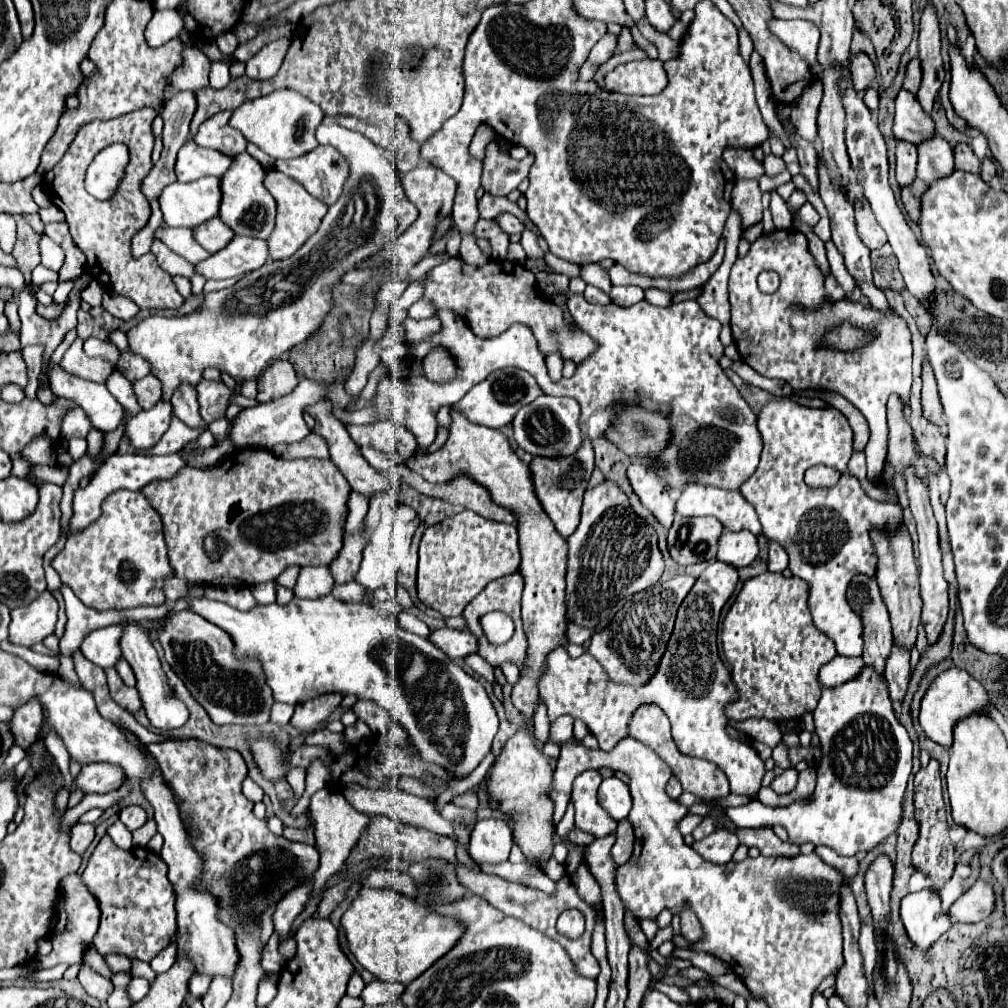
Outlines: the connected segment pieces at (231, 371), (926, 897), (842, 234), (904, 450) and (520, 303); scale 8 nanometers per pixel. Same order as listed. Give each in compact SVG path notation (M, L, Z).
M326 119L318 127L316 139L324 145L336 147L340 155L348 159L348 167L350 167L350 175L344 183L344 191L340 199L328 207L328 213L320 223L320 229L292 257L282 261L266 261L260 269L244 275L236 285L216 293L206 293L204 303L196 311L182 317L154 315L140 321L126 333L128 349L144 357L150 363L150 373L156 379L160 379L162 401L170 401L172 391L176 391L176 387L184 383L192 387L198 385L202 381L204 369L208 367L220 373L228 373L238 385L246 381L256 381L262 369L268 365L268 361L280 357L296 343L302 343L320 327L322 317L330 309L330 299L332 299L330 289L334 283L338 283L338 277L348 269L356 267L356 263L364 261L366 257L372 257L376 251L384 247L384 243L402 235L416 221L418 209L404 195L396 167L384 157L384 149L380 145L376 145L374 141L370 141L358 131L350 131L336 125L330 119Z
M936 891L906 895L900 903L900 919L910 941L920 951L928 951L952 925L946 911L940 909L940 897Z
M820 167L820 197L830 213L832 241L836 249L844 255L848 273L860 283L872 283L870 249L860 241L854 221L854 207L846 195L830 183L830 175Z
M892 395L888 399L888 427L890 427L890 439L888 439L888 459L894 465L894 485L898 489L900 505L908 507L908 499L904 493L904 479L900 471L912 463L912 429L902 417L902 403L898 395Z
M456 255L428 271L422 285L422 299L428 299L436 311L448 309L460 315L464 321L470 323L470 329L478 337L494 337L506 331L512 323L526 323L534 331L544 355L550 355L558 349L562 353L562 359L580 363L596 349L596 343L586 333L582 333L578 327L568 327L562 311L552 301L548 301L542 291L538 291L534 273L520 263L490 259L482 267L474 267L464 263L464 259Z

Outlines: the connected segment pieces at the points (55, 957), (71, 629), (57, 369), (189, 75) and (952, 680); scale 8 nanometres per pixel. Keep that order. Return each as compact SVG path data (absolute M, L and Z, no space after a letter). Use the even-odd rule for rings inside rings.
M68 875L64 881L62 881L62 897L64 897L64 905L66 905L66 913L68 913L68 927L64 933L52 937L52 943L54 943L54 949L50 955L46 957L40 957L36 955L36 959L32 961L32 967L36 969L48 969L48 967L54 967L58 963L66 963L66 965L72 965L72 963L82 963L82 951L92 943L92 937L94 933L98 931L98 921L100 921L100 909L98 909L98 901L88 893L86 885L80 881L78 875Z
M68 585L60 587L60 593L64 597L66 603L66 633L60 641L60 653L62 655L72 655L76 649L80 649L80 643L84 639L86 633L90 633L92 629L98 627L106 627L106 625L116 625L122 619L132 619L132 621L142 621L142 619L150 619L150 615L162 617L170 607L168 605L160 605L160 607L134 607L134 609L124 609L124 611L96 611L86 607Z
M54 365L48 381L56 397L68 399L84 409L92 425L102 433L110 433L120 425L124 417L124 407L110 395L104 383L92 383L70 375L60 365Z
M196 47L184 49L184 61L168 75L170 91L198 91L208 85L210 59Z
M950 667L946 671L942 671L928 687L928 691L922 697L920 703L920 715L918 721L924 729L924 733L940 743L940 745L950 745L952 743L952 727L956 725L956 721L960 721L964 715L972 715L978 711L988 711L988 695L984 691L984 687L980 683L976 683L976 679L972 679L964 669L960 667Z

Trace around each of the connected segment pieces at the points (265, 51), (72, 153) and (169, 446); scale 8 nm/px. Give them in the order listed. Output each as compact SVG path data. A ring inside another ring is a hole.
M278 39L262 47L252 59L246 61L246 75L250 79L270 79L278 73L282 59L290 47L290 39Z
M136 109L110 121L92 121L84 125L62 161L44 175L44 189L52 203L66 213L70 235L74 243L84 251L88 273L94 279L104 283L108 291L132 299L140 309L178 309L184 297L174 287L170 273L158 267L156 257L152 253L146 253L140 259L130 255L130 239L148 223L150 217L150 205L140 191L140 183L152 169L150 155L154 137L150 123L156 115L158 111L152 109ZM110 143L124 143L128 147L130 161L116 193L106 201L98 201L84 191L84 175L92 157Z
M172 417L168 431L162 435L158 445L152 447L146 453L148 455L168 455L172 451L180 451L188 441L194 441L206 429L208 429L207 425L204 429L190 429L190 427L186 427L182 421L178 420L177 417Z

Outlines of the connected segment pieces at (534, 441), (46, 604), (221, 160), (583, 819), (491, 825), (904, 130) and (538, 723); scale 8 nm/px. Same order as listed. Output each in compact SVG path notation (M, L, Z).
M540 395L516 413L512 421L514 439L530 455L542 455L542 457L572 455L582 441L582 433L578 429L578 417L580 417L580 407L574 399Z
M50 591L38 595L28 607L12 609L10 643L32 647L54 633L58 603Z
M190 139L178 151L176 177L178 181L184 181L184 183L196 181L206 175L222 177L230 167L230 163L232 163L232 157L222 155L220 151L214 151L214 149L200 147Z
M584 771L576 777L572 799L576 807L576 827L580 827L586 833L592 833L594 837L604 837L608 833L616 831L616 821L598 805L596 791L602 777L598 771Z
M484 819L478 821L472 839L470 839L470 857L478 863L490 863L498 865L508 861L512 847L512 831L504 821L496 819Z
M900 89L896 97L896 117L894 117L894 135L896 139L910 141L918 145L924 139L934 137L934 121L930 115L924 115L916 95Z
M541 702L537 705L534 714L535 736L537 739L546 743L550 740L549 731L551 724L547 718L547 707Z

